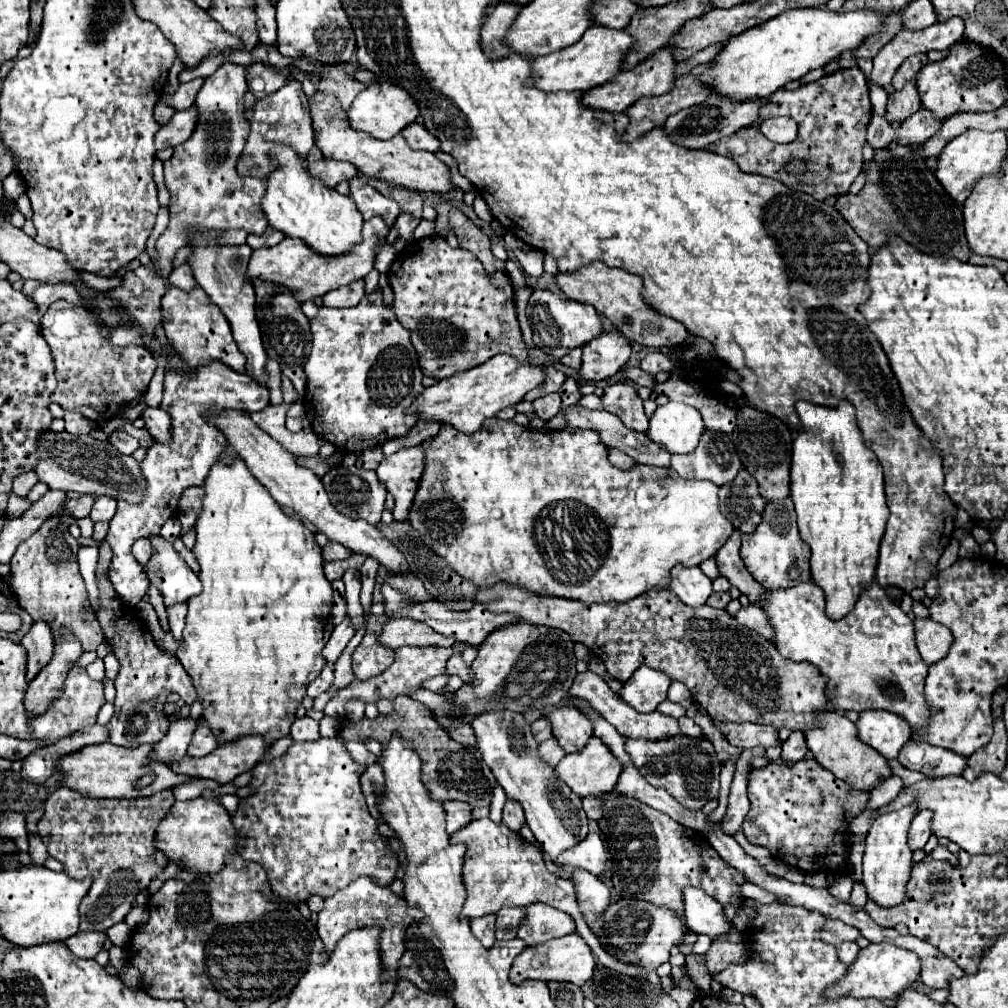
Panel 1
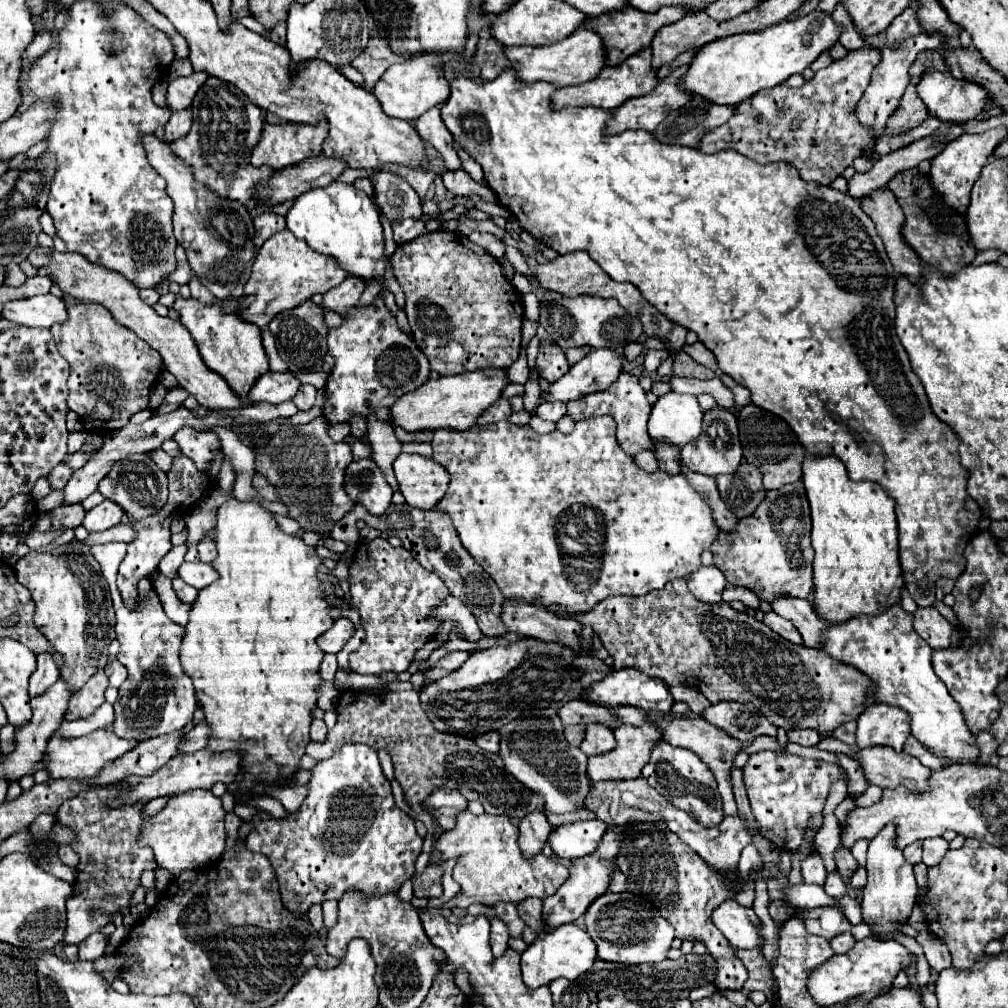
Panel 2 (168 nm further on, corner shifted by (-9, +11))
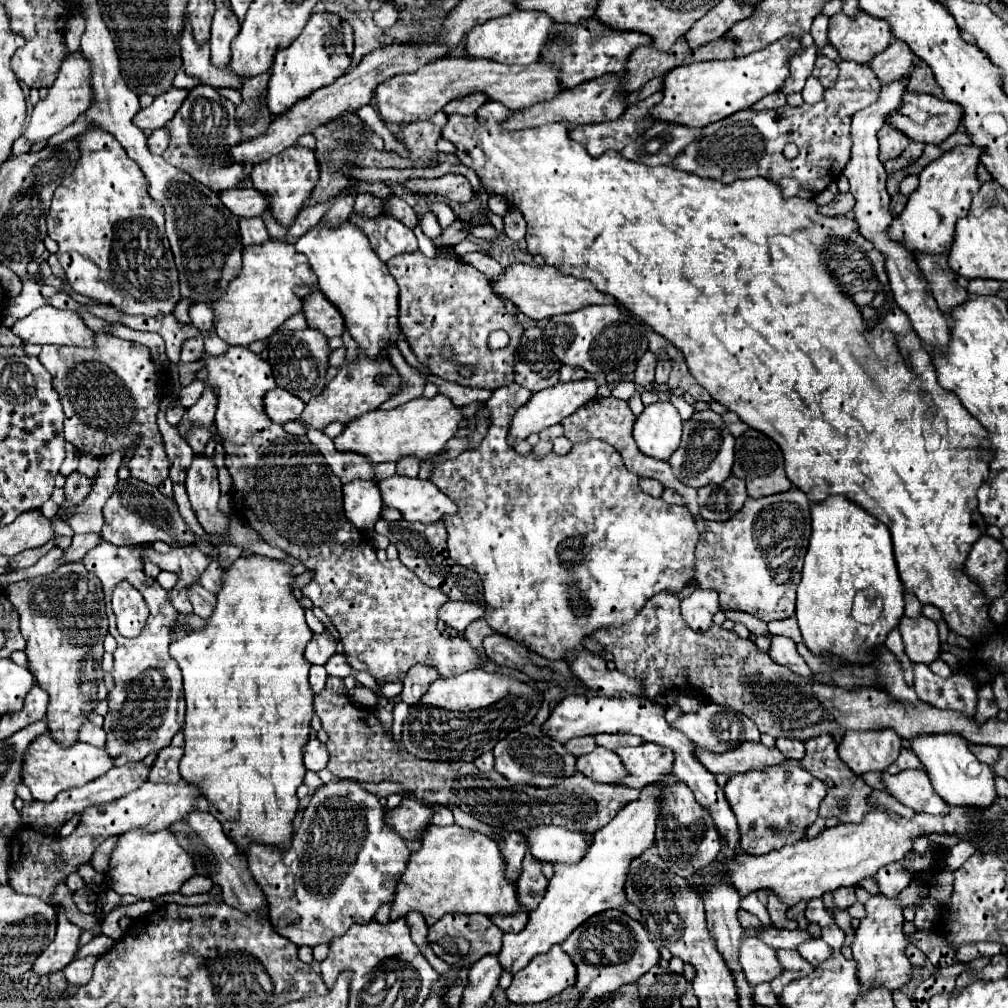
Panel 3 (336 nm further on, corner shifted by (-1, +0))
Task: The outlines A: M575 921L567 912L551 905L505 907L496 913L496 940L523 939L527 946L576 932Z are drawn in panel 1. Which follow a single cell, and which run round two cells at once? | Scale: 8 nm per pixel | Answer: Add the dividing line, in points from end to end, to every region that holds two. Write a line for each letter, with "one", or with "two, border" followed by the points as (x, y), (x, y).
A: two, border (527, 906), (525, 917), (518, 927), (518, 935)

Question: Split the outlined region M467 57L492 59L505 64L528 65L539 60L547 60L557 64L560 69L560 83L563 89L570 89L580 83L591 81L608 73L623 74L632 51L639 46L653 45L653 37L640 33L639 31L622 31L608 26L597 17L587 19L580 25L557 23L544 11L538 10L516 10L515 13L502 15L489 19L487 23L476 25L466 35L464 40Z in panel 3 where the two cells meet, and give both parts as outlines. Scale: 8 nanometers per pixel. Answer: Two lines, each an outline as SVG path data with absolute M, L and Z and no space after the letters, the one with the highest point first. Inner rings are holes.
M516 10L515 13L489 19L487 23L476 25L466 35L467 57L492 59L505 64L528 65L541 60L541 52L555 21L544 11Z
M597 17L587 19L580 25L555 22L548 41L541 52L541 60L557 64L563 89L591 81L608 73L623 74L632 51L639 46L653 45L653 37L639 31L622 31L608 26Z

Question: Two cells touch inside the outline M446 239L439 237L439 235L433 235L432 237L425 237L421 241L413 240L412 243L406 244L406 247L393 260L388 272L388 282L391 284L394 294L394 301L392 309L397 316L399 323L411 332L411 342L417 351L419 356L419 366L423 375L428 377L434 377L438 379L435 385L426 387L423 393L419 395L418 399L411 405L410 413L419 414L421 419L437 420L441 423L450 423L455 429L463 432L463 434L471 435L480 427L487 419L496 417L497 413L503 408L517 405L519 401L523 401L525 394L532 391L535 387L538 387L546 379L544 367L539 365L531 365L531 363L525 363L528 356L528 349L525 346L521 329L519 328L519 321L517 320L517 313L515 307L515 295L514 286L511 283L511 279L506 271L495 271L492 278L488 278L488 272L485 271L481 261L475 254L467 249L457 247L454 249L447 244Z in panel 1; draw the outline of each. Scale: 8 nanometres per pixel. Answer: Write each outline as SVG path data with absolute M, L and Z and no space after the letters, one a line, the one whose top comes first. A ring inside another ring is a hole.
M436 234L432 237L425 237L421 241L413 240L412 243L406 244L406 247L396 256L388 272L388 282L391 284L394 294L392 309L399 323L411 332L411 342L413 342L413 346L419 356L419 366L421 366L423 375L434 377L438 380L446 379L450 375L459 374L460 372L473 369L473 367L478 367L478 365L485 363L487 360L491 360L491 357L497 354L508 354L520 360L526 359L528 349L525 346L526 344L523 340L523 335L521 335L521 329L519 328L519 321L517 320L517 313L515 311L514 286L511 283L509 275L507 275L508 273L506 271L495 271L492 278L488 278L488 272L485 271L481 261L479 261L475 254L461 247L454 249L445 240L445 238L439 237Z
M497 354L478 367L450 375L446 379L438 380L435 385L426 387L419 398L415 399L409 412L419 414L421 419L450 423L463 434L471 435L487 419L496 417L501 409L523 401L525 394L538 387L544 379L546 374L543 366L525 363L525 360L508 354Z

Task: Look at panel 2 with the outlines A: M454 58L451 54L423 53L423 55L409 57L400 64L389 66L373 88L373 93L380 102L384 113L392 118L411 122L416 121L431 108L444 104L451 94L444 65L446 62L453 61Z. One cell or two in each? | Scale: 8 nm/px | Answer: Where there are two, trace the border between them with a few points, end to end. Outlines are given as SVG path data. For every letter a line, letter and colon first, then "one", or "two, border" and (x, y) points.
A: one

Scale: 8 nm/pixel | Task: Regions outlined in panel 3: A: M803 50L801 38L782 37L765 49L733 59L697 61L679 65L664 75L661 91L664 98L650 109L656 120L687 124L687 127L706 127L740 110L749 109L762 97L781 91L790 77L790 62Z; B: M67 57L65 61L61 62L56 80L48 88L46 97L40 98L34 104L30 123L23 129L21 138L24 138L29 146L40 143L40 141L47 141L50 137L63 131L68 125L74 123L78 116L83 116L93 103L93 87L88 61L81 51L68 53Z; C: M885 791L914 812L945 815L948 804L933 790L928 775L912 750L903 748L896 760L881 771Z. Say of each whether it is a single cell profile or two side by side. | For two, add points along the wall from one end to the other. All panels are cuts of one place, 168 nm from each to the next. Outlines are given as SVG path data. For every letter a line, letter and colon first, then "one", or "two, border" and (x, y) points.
A: one
B: one
C: two, border (923, 768), (904, 768), (894, 773), (889, 772), (887, 769)

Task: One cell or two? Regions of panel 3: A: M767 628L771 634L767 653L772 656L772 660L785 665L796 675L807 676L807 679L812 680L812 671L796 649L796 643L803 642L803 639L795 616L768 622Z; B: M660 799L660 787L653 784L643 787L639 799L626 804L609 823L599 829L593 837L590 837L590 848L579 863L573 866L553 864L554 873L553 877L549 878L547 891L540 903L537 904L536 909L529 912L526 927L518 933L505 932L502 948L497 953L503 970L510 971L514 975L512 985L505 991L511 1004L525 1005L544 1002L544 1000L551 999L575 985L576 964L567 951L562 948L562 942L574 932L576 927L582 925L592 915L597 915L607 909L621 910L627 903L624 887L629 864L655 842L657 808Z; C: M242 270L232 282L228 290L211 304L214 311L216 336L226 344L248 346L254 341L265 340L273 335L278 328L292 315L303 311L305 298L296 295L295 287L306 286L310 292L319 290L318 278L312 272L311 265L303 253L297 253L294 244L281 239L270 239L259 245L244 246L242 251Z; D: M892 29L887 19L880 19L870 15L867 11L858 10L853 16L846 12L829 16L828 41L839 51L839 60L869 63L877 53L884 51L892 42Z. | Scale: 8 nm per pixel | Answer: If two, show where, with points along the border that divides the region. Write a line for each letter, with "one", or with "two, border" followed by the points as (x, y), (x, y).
A: two, border (771, 635), (783, 634), (796, 642)
B: two, border (561, 944), (555, 943), (546, 952), (537, 954), (513, 974)
C: one
D: one

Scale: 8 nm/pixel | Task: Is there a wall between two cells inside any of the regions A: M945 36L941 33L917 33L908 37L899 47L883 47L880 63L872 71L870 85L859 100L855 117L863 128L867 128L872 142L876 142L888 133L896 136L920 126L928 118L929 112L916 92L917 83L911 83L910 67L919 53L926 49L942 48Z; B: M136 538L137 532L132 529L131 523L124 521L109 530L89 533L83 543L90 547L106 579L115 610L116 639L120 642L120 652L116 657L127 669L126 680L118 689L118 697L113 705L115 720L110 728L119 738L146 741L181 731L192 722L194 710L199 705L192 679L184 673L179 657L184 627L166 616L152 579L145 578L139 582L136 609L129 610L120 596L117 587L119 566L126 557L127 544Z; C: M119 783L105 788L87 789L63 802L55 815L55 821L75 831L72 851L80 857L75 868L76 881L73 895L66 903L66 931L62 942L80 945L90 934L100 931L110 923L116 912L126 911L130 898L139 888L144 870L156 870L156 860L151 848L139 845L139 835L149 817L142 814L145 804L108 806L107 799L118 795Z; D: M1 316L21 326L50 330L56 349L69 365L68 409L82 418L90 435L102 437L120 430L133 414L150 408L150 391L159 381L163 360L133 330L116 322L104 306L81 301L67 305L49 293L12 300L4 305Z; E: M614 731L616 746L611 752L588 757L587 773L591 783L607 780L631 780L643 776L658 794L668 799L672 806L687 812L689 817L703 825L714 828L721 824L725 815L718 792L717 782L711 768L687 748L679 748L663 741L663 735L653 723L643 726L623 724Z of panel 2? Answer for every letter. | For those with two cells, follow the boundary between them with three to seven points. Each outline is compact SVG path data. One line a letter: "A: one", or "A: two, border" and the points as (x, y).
A: two, border (911, 83), (906, 87), (900, 96), (897, 107), (887, 119), (885, 132)
B: two, border (126, 544), (123, 541), (114, 540), (95, 543), (90, 547)
C: one
D: two, border (67, 305), (67, 319), (61, 323), (55, 323), (49, 329)
E: two, border (662, 741), (660, 740), (652, 748), (649, 760), (641, 769), (641, 775)

